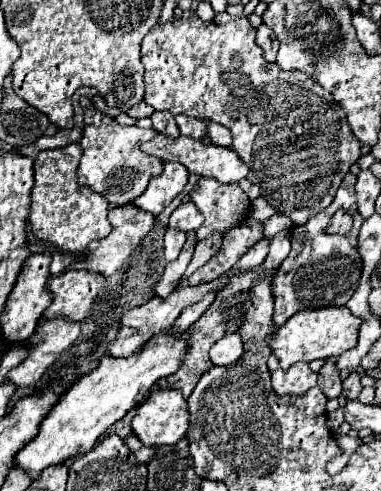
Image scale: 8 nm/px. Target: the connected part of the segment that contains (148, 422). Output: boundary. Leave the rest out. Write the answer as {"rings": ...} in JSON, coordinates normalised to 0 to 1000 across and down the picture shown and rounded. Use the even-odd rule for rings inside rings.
{"rings":[[[449,790],[407,794],[360,831],[344,872],[381,908],[417,912],[465,904],[465,896],[486,892],[496,872],[491,815],[475,807],[475,798]]]}

